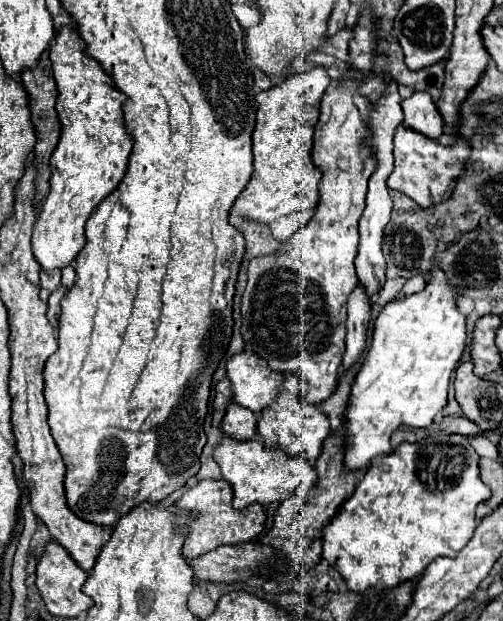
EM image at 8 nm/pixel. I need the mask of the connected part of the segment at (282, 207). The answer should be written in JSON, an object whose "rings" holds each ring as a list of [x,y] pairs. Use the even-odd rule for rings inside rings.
{"rings":[[[316,66],[310,72],[288,76],[282,84],[276,84],[256,96],[258,114],[252,134],[254,174],[242,196],[234,202],[232,214],[244,220],[272,224],[278,218],[316,206],[320,172],[316,174],[310,150],[320,102],[328,84],[328,72],[322,66]]]}

